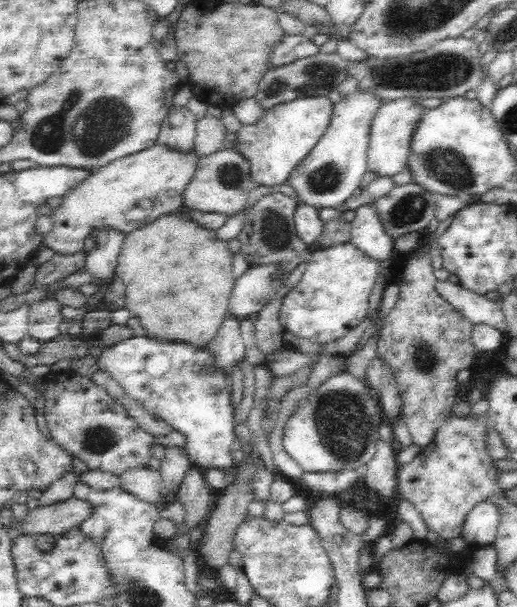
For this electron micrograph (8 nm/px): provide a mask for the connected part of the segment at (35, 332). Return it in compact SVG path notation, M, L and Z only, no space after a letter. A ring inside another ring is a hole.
M45 298L33 302L28 311L28 334L40 343L55 339L59 325L65 321L61 315L60 304L55 298Z

